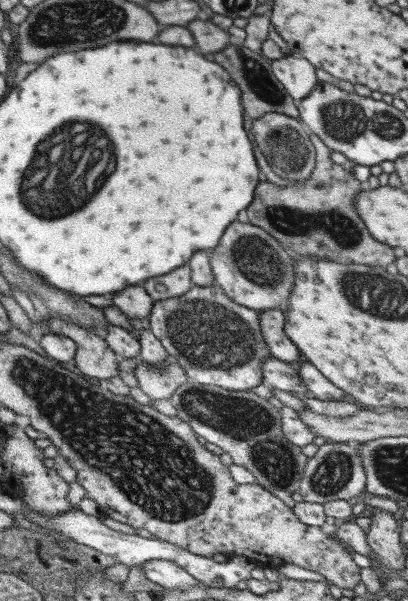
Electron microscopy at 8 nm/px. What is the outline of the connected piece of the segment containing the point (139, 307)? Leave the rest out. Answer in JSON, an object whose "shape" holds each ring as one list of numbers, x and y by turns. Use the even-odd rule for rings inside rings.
{"shape":[[137,285,126,286,110,297,112,303,128,318,147,317,154,303,145,289]]}

